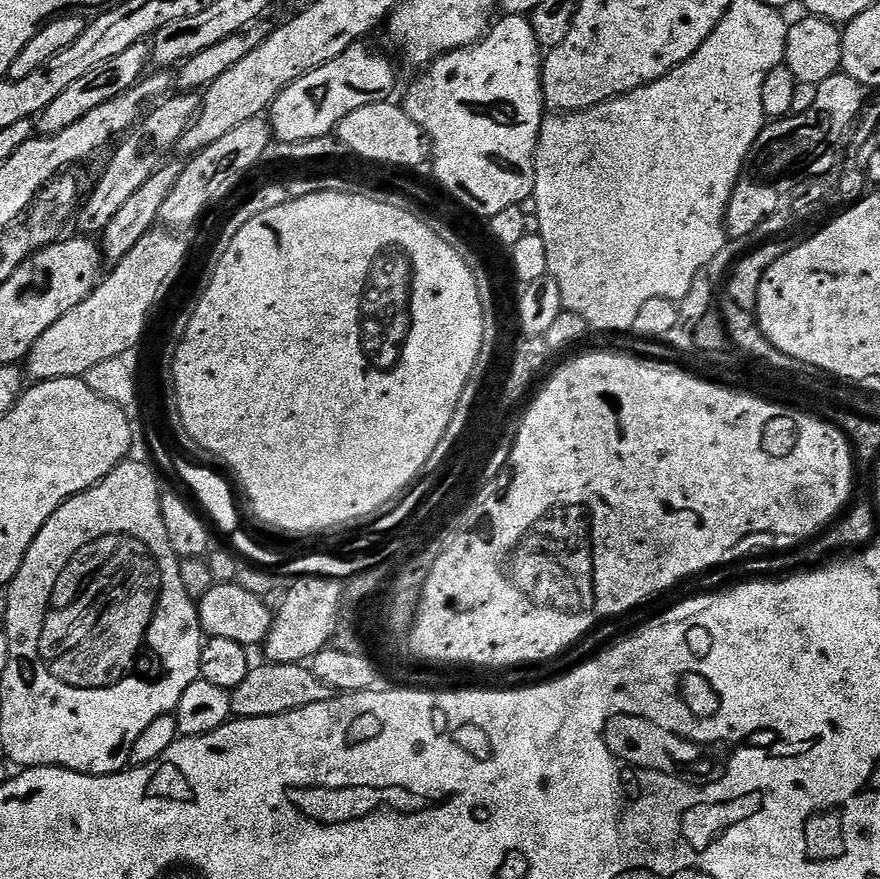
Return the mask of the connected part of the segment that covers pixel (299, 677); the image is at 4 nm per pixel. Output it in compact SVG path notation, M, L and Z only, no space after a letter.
M307 663L302 664L270 664L249 667L246 678L237 688L231 689L232 715L245 720L246 718L270 718L281 716L294 710L302 710L306 706L314 706L314 702L331 700L334 693L330 686L322 682L312 673Z

